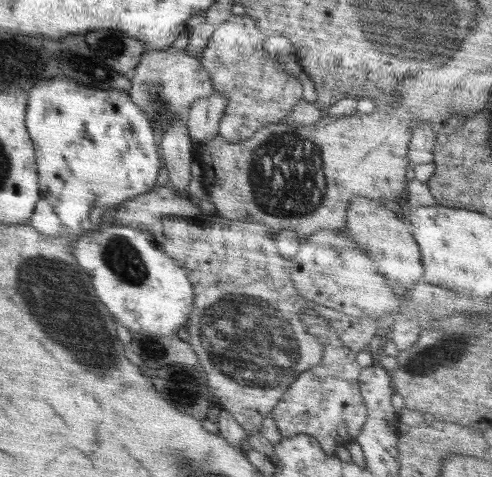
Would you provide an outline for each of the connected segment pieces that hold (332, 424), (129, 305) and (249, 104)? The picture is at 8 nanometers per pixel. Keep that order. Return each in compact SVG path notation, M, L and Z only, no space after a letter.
M304 311L302 322L310 328L310 332L319 335L318 339L324 344L323 361L298 375L278 400L271 414L282 438L313 436L322 450L332 456L336 454L337 446L346 446L356 440L366 420L367 410L359 382L359 374L363 368L359 365L357 353L343 346L335 335L329 337L330 327L326 326L326 321L316 311Z
M117 218L117 220L120 220L120 224L104 225L104 227L100 228L100 230L95 232L93 235L82 235L74 240L74 245L72 245L72 254L74 254L76 262L89 275L91 275L95 293L98 298L102 300L102 304L108 308L108 312L114 316L114 320L116 320L118 324L122 324L122 326L124 326L124 328L128 328L130 332L144 331L158 336L177 335L178 330L180 330L180 328L184 328L184 326L186 326L186 322L188 322L188 318L190 318L190 312L192 312L193 302L195 299L195 289L197 287L193 286L193 284L188 280L187 269L180 266L180 262L178 262L178 260L169 257L162 249L161 245L154 243L152 236L147 229L133 225L124 225L124 221L120 218Z
M233 15L214 29L208 45L198 54L212 79L213 91L228 98L217 134L229 143L246 140L268 124L288 120L291 109L303 99L299 80L288 74L284 66L274 63L264 50L264 39L266 37L249 16Z

